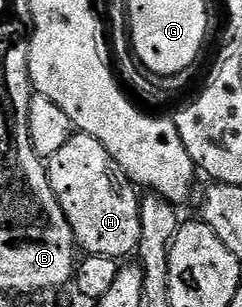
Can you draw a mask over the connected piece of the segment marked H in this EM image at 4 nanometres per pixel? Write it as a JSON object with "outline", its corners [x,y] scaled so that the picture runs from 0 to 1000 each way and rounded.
{"outline":[[[293,440],[289,456],[207,511],[198,557],[248,684],[264,684],[264,710],[281,710],[318,805],[343,824],[430,827],[483,850],[566,824],[579,788],[574,629],[397,450]]]}

